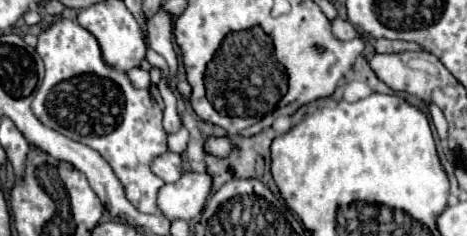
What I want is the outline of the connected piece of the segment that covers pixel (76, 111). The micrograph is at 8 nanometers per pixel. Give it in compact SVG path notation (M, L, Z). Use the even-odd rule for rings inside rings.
M61 18L55 24L51 24L47 30L43 30L39 34L37 52L45 64L45 78L31 104L33 114L47 128L57 130L59 134L97 150L109 162L115 176L125 186L125 194L129 202L145 214L157 214L159 212L157 190L165 182L149 170L149 164L155 156L167 152L167 134L163 132L163 126L161 126L163 112L149 96L149 90L135 90L125 72L109 68L101 58L101 50L95 36L73 20Z

